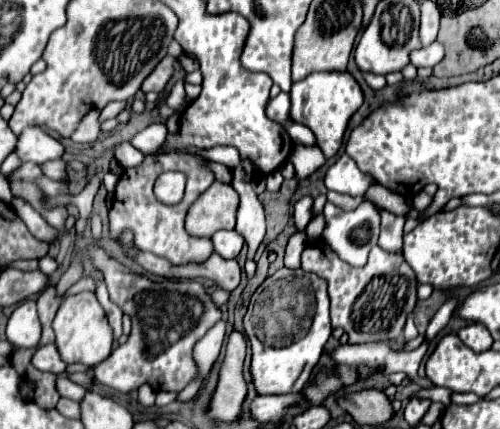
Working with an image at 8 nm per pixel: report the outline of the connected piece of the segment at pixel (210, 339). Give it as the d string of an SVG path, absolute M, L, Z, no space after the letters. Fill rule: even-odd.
M218 322L216 326L212 326L206 336L196 344L194 348L194 360L198 364L198 370L200 370L200 376L206 376L214 362L218 360L218 354L222 350L222 344L224 344L224 336L226 336L226 324L224 322Z

